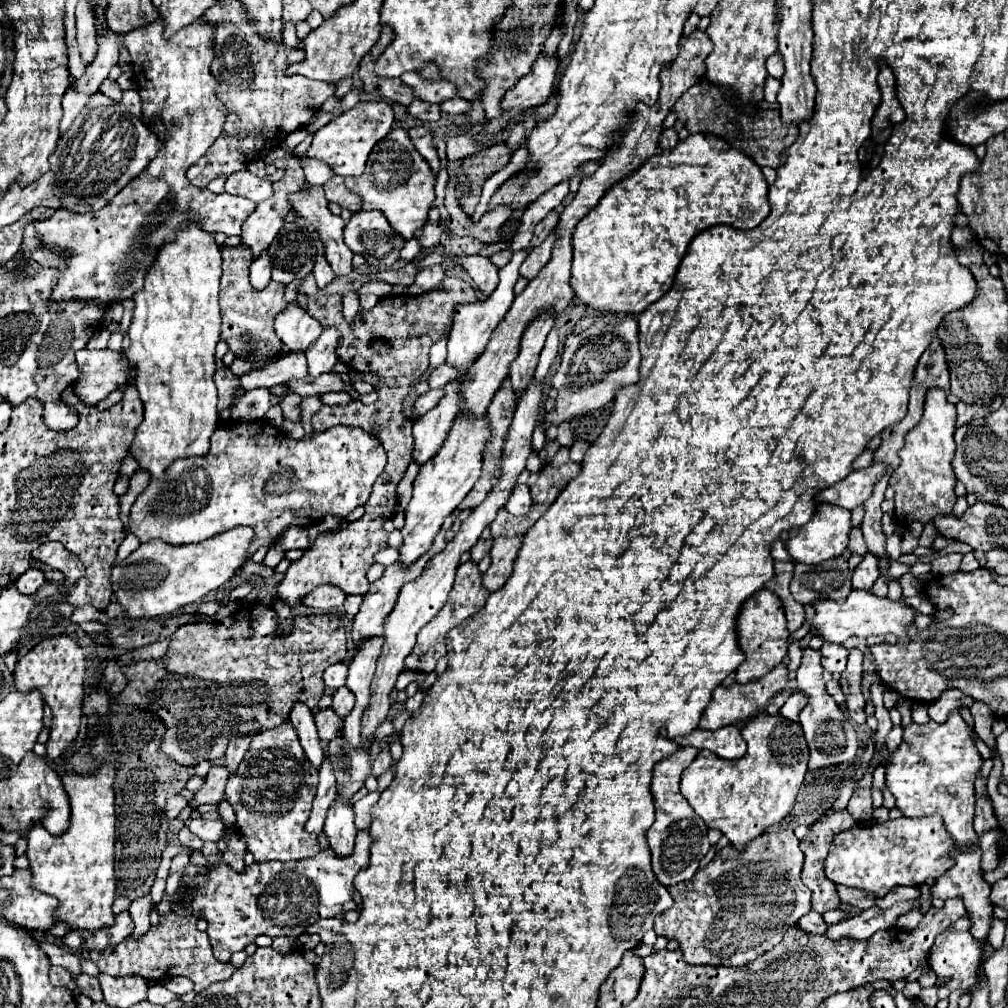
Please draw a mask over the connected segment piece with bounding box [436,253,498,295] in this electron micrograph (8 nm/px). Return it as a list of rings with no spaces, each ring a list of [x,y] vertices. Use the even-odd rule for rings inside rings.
[[[438,253],[438,255],[442,255],[442,259],[436,261],[436,263],[444,263],[448,259],[456,259],[456,263],[460,263],[468,271],[472,281],[476,283],[476,287],[484,295],[490,295],[496,289],[496,285],[498,285],[498,267],[492,265],[488,261],[488,257],[480,257],[480,255],[454,257],[454,255],[446,255],[446,253]]]

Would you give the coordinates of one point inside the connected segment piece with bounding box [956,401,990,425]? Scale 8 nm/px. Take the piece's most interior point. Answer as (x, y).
(966, 413)

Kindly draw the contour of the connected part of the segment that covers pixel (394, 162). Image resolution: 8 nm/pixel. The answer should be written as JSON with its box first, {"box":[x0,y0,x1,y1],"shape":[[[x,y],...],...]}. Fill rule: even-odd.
{"box":[346,129,436,239],"shape":[[[392,129],[368,157],[366,171],[360,177],[348,177],[346,187],[362,197],[362,209],[380,209],[390,221],[392,229],[404,239],[412,239],[414,231],[424,227],[428,221],[428,211],[434,201],[436,175],[424,157],[412,145],[404,129]]]}

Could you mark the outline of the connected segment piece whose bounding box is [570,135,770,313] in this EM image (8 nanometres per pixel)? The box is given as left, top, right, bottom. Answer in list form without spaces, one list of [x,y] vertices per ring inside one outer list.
[[[688,135],[674,149],[648,159],[636,173],[616,183],[576,225],[572,235],[574,261],[570,285],[588,309],[642,313],[672,287],[678,265],[698,233],[714,225],[732,225],[744,231],[754,229],[768,215],[768,183],[760,167],[716,135]]]

